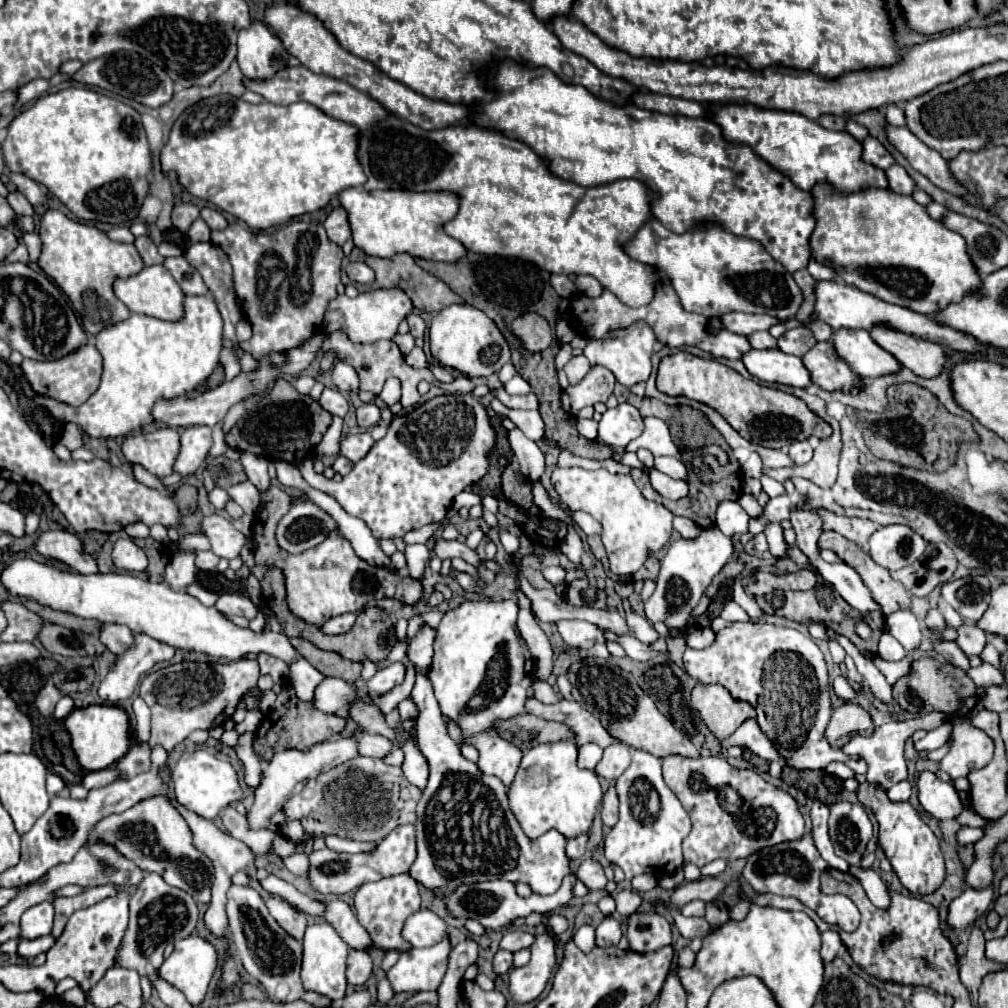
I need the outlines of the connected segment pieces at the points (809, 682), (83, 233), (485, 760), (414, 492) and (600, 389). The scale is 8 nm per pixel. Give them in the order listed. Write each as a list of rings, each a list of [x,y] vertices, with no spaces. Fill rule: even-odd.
[[[752,620],[734,622],[732,626],[722,628],[716,634],[714,644],[704,650],[688,648],[684,652],[684,670],[692,678],[700,680],[702,684],[720,684],[734,698],[746,700],[756,708],[760,728],[768,734],[768,738],[772,738],[774,744],[778,740],[778,752],[786,758],[786,764],[798,770],[826,768],[832,760],[852,764],[848,756],[832,750],[824,736],[832,714],[832,702],[828,674],[822,664],[826,664],[824,656],[810,636],[804,636],[794,628]],[[772,656],[770,688],[766,688],[762,680],[764,662]]]
[[[46,210],[40,216],[40,240],[42,254],[38,266],[66,292],[72,306],[82,318],[82,326],[88,334],[98,334],[102,328],[126,320],[130,310],[114,296],[112,282],[116,276],[132,276],[144,268],[142,258],[134,244],[122,244],[108,238],[108,234],[96,226],[74,222],[60,210]]]
[[[486,732],[470,736],[468,744],[478,748],[480,752],[478,766],[484,774],[498,776],[504,782],[504,786],[512,784],[518,764],[522,760],[522,750],[518,746],[510,744],[506,738],[498,734],[486,734]]]
[[[444,394],[416,406],[412,412],[394,416],[386,436],[378,440],[342,480],[332,480],[324,474],[318,474],[314,470],[312,456],[302,460],[298,470],[310,486],[332,494],[350,516],[364,520],[376,538],[400,538],[414,528],[444,518],[452,506],[454,496],[478,482],[488,472],[488,456],[494,450],[494,440],[496,434],[490,426],[486,408],[472,394]]]
[[[592,366],[592,370],[586,374],[586,378],[580,384],[568,386],[562,392],[562,404],[568,412],[576,414],[584,406],[606,402],[612,396],[614,386],[616,386],[616,378],[608,368]]]

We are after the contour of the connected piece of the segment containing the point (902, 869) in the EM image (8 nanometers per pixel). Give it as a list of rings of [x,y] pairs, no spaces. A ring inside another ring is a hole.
[[[862,782],[858,786],[856,796],[860,804],[874,812],[880,826],[880,846],[892,862],[892,868],[898,874],[900,882],[914,894],[932,894],[942,884],[946,870],[942,852],[938,848],[938,838],[928,828],[928,824],[922,822],[910,802],[892,802],[882,788],[876,788],[868,782]]]

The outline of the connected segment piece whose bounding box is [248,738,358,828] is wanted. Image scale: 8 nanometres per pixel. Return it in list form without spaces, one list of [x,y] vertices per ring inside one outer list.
[[[340,738],[340,740],[324,740],[322,744],[314,744],[310,750],[302,752],[302,750],[282,750],[282,752],[276,752],[272,756],[272,760],[264,762],[264,768],[262,768],[262,780],[256,788],[256,800],[254,800],[254,806],[248,814],[248,822],[252,828],[268,828],[270,824],[270,816],[274,812],[278,812],[282,808],[282,804],[286,804],[286,800],[294,794],[298,794],[304,784],[310,780],[310,778],[316,778],[318,774],[322,772],[328,772],[330,768],[338,766],[338,764],[344,764],[352,758],[358,756],[358,750],[356,750],[356,742],[352,738]]]

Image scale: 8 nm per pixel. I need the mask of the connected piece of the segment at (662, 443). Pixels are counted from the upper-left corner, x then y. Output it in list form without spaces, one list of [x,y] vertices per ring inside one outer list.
[[[646,418],[644,422],[646,422],[646,428],[644,428],[642,436],[632,440],[626,446],[626,450],[636,452],[638,448],[646,448],[654,456],[676,456],[676,458],[680,458],[678,448],[676,448],[676,444],[670,438],[668,426],[662,420],[658,420],[658,418]]]

